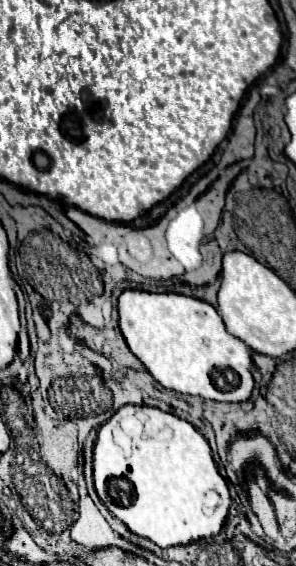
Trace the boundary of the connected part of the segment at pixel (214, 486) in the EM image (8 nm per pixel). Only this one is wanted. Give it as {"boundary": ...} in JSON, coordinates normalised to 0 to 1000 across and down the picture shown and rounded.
{"boundary":[[[429,714],[341,753],[314,795],[314,859],[395,919],[544,968],[733,947],[780,890],[693,770],[591,731],[510,717]]]}

